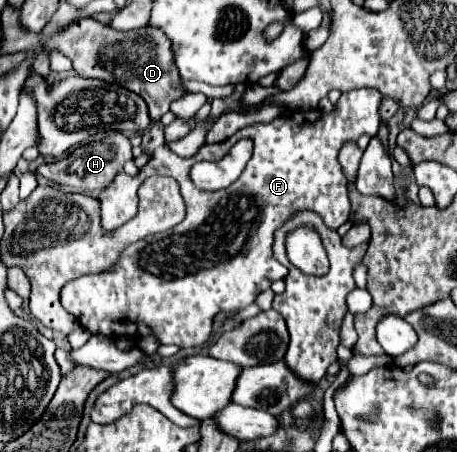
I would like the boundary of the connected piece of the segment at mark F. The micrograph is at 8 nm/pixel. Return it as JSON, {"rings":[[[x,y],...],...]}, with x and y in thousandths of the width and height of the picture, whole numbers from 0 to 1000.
{"rings":[[[788,195],[788,199],[753,204],[726,248],[705,248],[705,243],[635,248],[586,274],[556,274],[551,283],[521,288],[512,301],[503,301],[490,314],[516,314],[525,305],[551,301],[556,341],[538,376],[521,394],[521,403],[477,425],[433,420],[411,394],[420,354],[416,350],[398,354],[363,323],[350,323],[328,350],[328,358],[302,381],[302,389],[284,394],[280,385],[267,381],[219,429],[223,504],[249,509],[254,500],[267,500],[276,487],[284,487],[298,473],[298,456],[302,456],[298,425],[306,407],[337,385],[376,389],[394,407],[394,425],[407,451],[407,482],[389,500],[363,513],[319,522],[315,531],[284,540],[241,602],[153,619],[136,637],[136,677],[158,699],[166,699],[166,708],[201,739],[241,743],[254,735],[254,721],[267,721],[267,730],[276,730],[293,748],[341,739],[354,761],[385,761],[394,770],[446,761],[464,735],[464,708],[477,690],[530,686],[543,673],[551,673],[569,646],[586,642],[600,619],[626,615],[630,606],[626,588],[617,588],[595,562],[600,509],[608,509],[621,491],[630,491],[643,473],[661,465],[691,469],[709,487],[709,496],[726,509],[740,509],[766,482],[761,398],[744,372],[740,336],[753,323],[753,314],[779,314],[792,296],[805,296],[810,305],[823,301],[836,274],[836,265],[827,261],[832,230],[836,230],[836,208],[827,199]]]}

